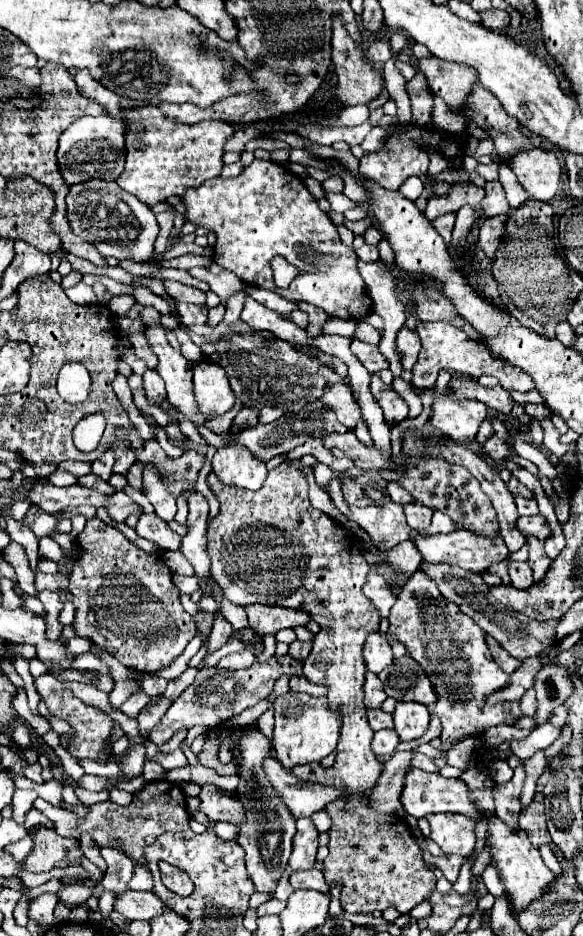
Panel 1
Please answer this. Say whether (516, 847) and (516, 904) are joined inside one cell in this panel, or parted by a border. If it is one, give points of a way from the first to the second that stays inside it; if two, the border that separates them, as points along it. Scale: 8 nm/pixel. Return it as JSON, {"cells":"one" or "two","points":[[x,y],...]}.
{"cells":"one","points":[[522,876]]}

